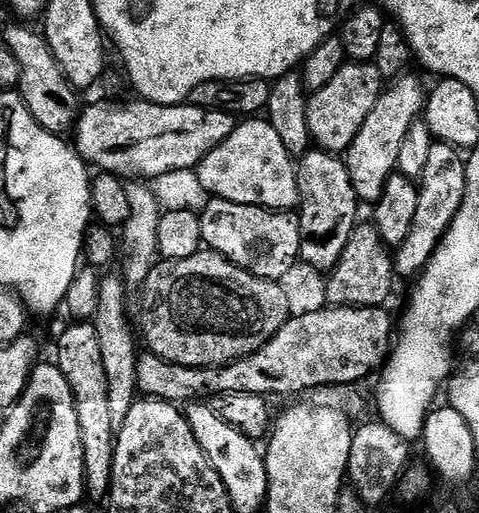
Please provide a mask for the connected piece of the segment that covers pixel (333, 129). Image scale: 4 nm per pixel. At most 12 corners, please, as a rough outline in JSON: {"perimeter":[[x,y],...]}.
{"perimeter":[[347,61],[309,95],[313,145],[345,155],[382,95],[373,62]]}

